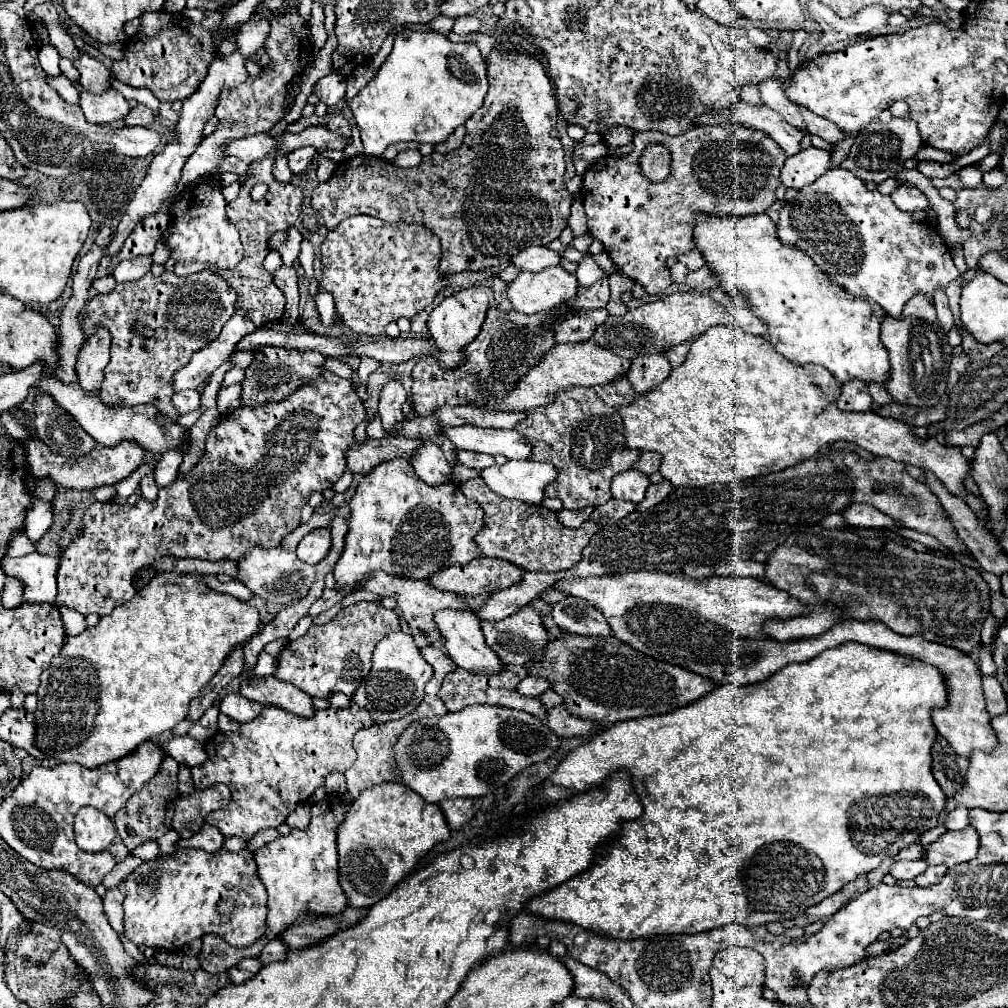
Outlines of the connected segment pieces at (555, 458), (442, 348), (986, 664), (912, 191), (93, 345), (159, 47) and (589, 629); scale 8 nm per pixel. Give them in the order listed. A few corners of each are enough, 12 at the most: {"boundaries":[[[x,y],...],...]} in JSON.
{"boundaries":[[[629,379],[561,391],[515,431],[553,463],[547,497],[611,499],[641,451],[623,441]],[[463,289],[429,313],[443,371],[467,363],[491,289]],[[979,646],[982,675],[996,676],[996,664],[990,651]],[[899,185],[891,199],[901,211],[925,211],[925,197],[913,185]],[[97,329],[77,361],[77,383],[97,395],[109,363],[109,331]],[[145,13],[119,81],[183,101],[205,79],[223,13]],[[577,597],[555,603],[553,619],[567,633],[613,635],[603,613]]]}

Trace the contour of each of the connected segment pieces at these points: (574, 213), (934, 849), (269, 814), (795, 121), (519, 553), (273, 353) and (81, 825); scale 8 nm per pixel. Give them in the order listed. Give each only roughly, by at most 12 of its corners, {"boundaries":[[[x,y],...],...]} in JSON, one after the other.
{"boundaries":[[[579,197],[571,205],[571,227],[573,237],[587,233],[583,203]],[[971,825],[927,845],[929,865],[971,861],[979,835]],[[263,707],[217,731],[197,789],[233,797],[207,815],[245,841],[279,827],[329,773],[355,763],[367,709],[309,719]],[[779,79],[759,85],[763,103],[807,133],[797,105],[783,93]],[[461,483],[485,511],[485,557],[525,571],[577,565],[601,527],[569,529],[543,505]],[[259,347],[241,405],[285,399],[317,379],[319,351]],[[95,807],[75,815],[75,841],[83,851],[105,851],[113,821]]]}

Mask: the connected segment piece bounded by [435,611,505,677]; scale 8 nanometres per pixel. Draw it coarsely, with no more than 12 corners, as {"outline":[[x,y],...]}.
{"outline":[[439,611],[451,661],[491,677],[505,663],[487,647],[481,621],[465,611]]}

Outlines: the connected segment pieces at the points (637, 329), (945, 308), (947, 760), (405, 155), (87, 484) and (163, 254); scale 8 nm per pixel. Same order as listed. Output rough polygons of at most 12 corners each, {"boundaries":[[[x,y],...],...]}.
{"boundaries":[[[673,293],[593,339],[635,359],[695,339],[713,325],[769,335],[743,293]],[[937,291],[933,303],[945,333],[955,327],[947,295]],[[941,735],[935,739],[931,769],[945,795],[963,783],[969,761]],[[407,149],[395,157],[395,165],[403,169],[421,161],[419,151]],[[25,441],[33,477],[59,487],[117,485],[145,459],[139,445],[95,445],[83,457]],[[159,239],[153,263],[163,265],[171,257],[171,249]]]}

